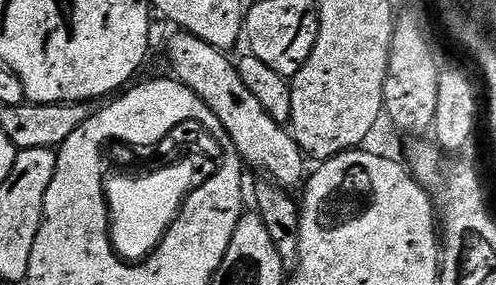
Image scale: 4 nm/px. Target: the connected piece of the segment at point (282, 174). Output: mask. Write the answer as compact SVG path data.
M178 30L177 35L169 39L169 63L173 66L172 78L179 80L187 89L191 89L219 117L219 125L223 125L225 135L232 150L241 157L242 164L262 171L262 176L286 189L300 188L306 178L305 163L307 157L299 149L292 134L282 124L276 123L263 109L259 97L243 85L243 77L239 77L237 65L228 54L190 35L187 31Z

